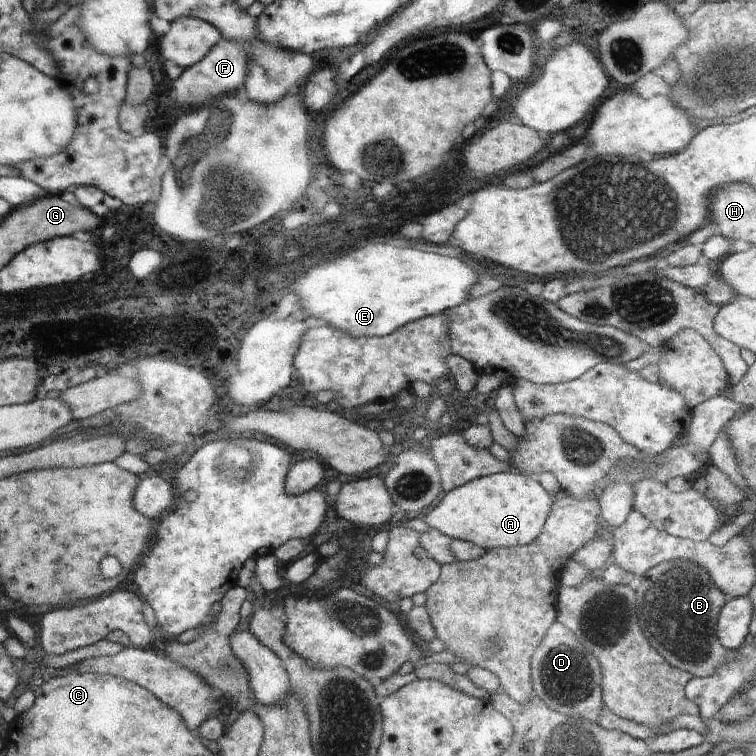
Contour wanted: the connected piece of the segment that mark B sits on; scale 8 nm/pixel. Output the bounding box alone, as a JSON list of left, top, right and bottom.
[636,561,737,677]

